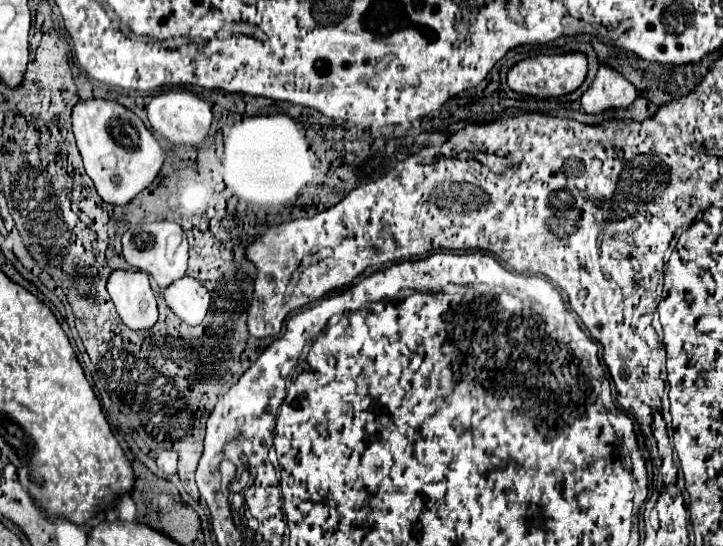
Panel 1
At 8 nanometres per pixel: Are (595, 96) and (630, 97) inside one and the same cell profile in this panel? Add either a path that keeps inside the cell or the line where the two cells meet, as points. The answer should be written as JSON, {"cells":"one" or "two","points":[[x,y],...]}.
{"cells":"one","points":[[612,101]]}

